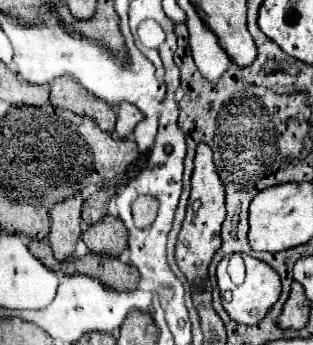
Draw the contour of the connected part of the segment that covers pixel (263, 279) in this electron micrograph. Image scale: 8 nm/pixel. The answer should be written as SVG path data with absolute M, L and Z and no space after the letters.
M244 255L246 279L244 279L244 283L234 285L232 279L230 279L230 275L228 275L228 271L226 271L226 261L228 261L228 257L224 257L224 259L218 263L218 269L216 269L218 287L220 287L220 293L222 293L222 305L224 305L226 313L230 315L230 319L234 319L236 323L256 325L258 321L262 321L262 317L268 313L268 309L278 301L280 291L282 291L280 277L278 277L278 273L276 273L268 263L264 263L264 261L256 259L256 257Z

